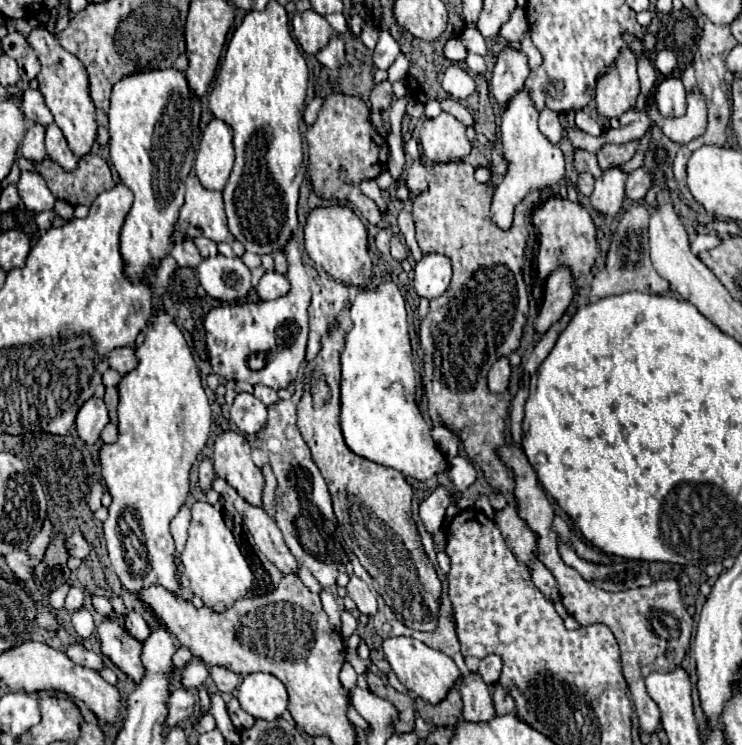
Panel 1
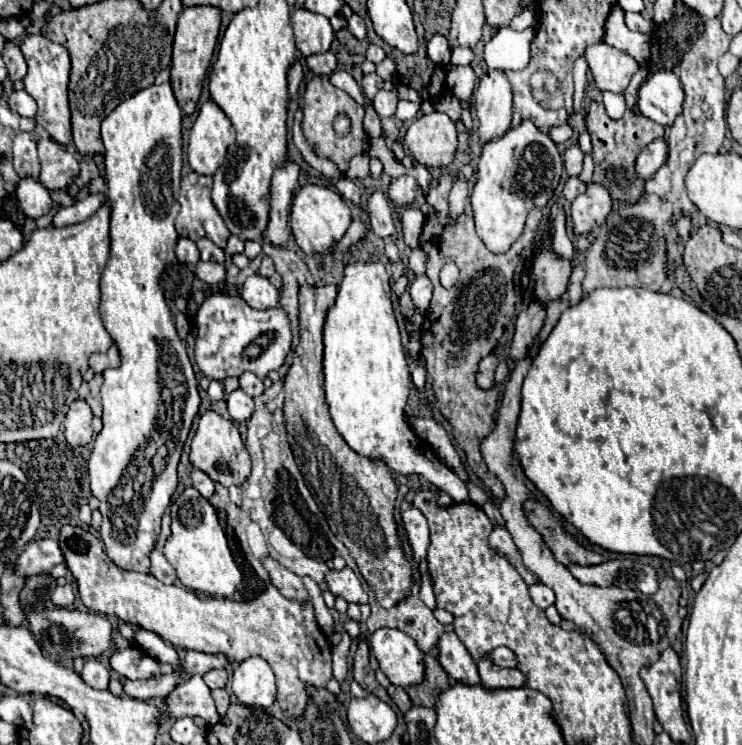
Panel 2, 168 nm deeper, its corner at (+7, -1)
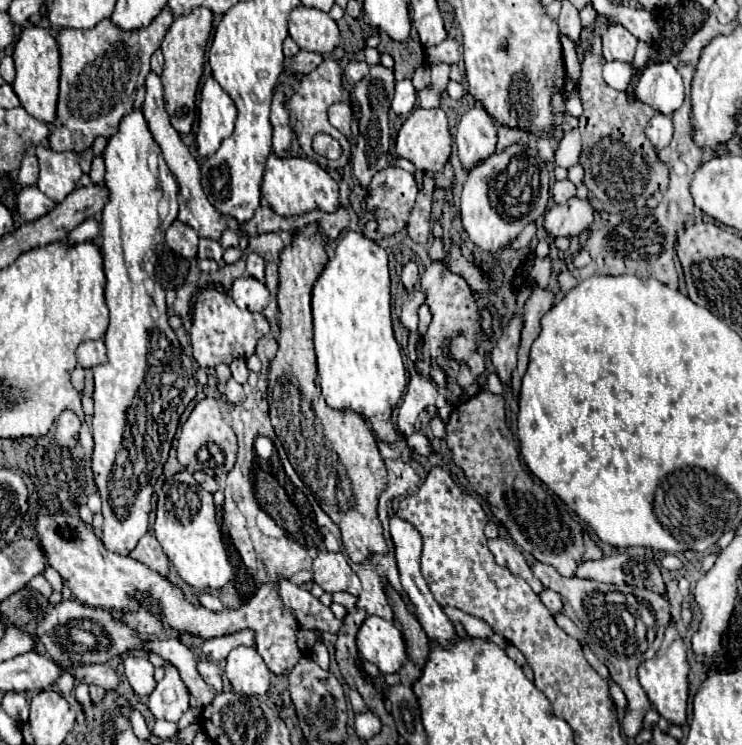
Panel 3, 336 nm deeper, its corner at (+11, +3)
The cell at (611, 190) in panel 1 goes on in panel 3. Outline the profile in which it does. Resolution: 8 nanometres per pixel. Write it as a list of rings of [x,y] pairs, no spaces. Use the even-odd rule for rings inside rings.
[[[571,197],[565,205],[553,205],[545,215],[545,229],[553,237],[577,237],[593,223],[595,209],[589,199]]]

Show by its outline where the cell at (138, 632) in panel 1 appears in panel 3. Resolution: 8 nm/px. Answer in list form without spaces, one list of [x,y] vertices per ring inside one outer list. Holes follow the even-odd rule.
[[[165,663],[165,677],[149,695],[147,705],[155,719],[167,721],[179,721],[181,715],[189,709],[189,689],[173,663]]]

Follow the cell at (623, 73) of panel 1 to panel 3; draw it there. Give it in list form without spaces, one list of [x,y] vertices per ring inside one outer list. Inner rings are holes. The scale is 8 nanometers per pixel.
[[[611,25],[603,33],[603,59],[605,61],[623,61],[623,63],[633,63],[635,47],[637,47],[637,37],[631,35],[625,27],[621,25]]]

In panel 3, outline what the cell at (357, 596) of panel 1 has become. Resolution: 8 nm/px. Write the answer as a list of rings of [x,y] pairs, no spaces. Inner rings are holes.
[[[319,551],[319,557],[313,563],[313,579],[327,593],[347,591],[355,597],[361,593],[359,577],[349,567],[343,553]]]

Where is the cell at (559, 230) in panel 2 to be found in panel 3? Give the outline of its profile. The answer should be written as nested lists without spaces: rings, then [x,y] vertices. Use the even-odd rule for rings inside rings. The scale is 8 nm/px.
[[[547,255],[545,259],[535,259],[535,265],[533,265],[533,271],[531,271],[531,277],[543,285],[543,287],[548,287],[549,277],[551,277],[551,263],[553,259]]]

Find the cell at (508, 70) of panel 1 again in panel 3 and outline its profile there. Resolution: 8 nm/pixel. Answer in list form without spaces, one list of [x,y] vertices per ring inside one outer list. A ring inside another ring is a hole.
[[[475,103],[475,107],[461,117],[455,133],[455,143],[459,149],[459,159],[467,169],[495,151],[497,125],[481,103]]]

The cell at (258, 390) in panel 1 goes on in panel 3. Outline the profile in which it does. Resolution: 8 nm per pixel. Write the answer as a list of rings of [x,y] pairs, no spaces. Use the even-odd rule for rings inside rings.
[[[233,361],[233,365],[229,365],[229,367],[231,367],[233,379],[235,379],[237,383],[245,385],[245,383],[247,383],[247,377],[249,377],[249,369],[247,369],[245,361]]]

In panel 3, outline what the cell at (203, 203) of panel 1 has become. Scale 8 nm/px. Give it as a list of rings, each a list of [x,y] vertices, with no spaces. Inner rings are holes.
[[[151,71],[149,77],[147,77],[147,81],[145,81],[145,85],[147,85],[147,97],[145,97],[145,103],[143,103],[145,119],[149,121],[149,129],[151,129],[151,133],[155,137],[155,141],[161,145],[163,157],[165,157],[171,173],[177,177],[177,183],[179,183],[179,217],[177,219],[181,223],[185,223],[185,225],[191,225],[199,233],[199,237],[209,237],[209,239],[219,241],[221,233],[227,229],[227,221],[223,219],[221,213],[217,213],[213,209],[213,205],[205,197],[203,187],[201,187],[201,169],[199,169],[199,163],[189,153],[189,149],[185,147],[185,143],[181,141],[179,133],[175,131],[175,127],[169,121],[169,115],[167,115],[167,111],[163,107],[161,79]]]

